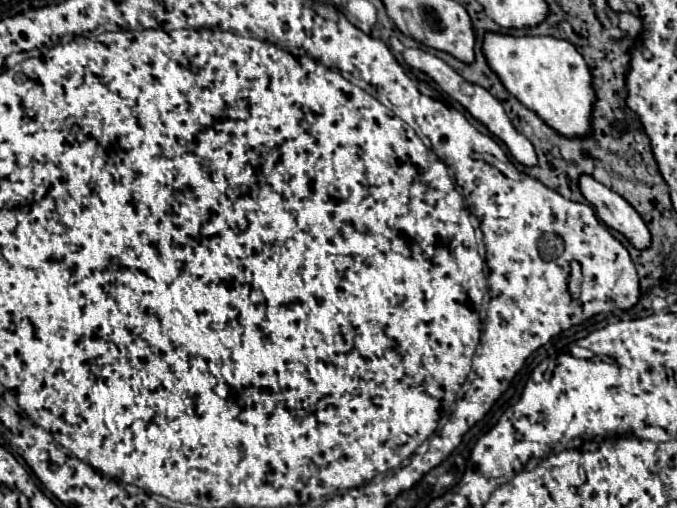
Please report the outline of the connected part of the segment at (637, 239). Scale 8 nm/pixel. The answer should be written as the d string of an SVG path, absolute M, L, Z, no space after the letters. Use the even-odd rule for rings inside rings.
M592 176L580 178L580 190L584 198L596 208L598 218L608 228L626 236L628 242L638 250L650 248L650 230L646 222L622 196L618 196L608 186L594 180Z

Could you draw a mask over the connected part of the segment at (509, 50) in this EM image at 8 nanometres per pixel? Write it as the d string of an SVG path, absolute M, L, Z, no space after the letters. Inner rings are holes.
M488 32L484 56L502 78L504 88L560 136L590 136L590 112L594 106L592 72L582 54L568 42L552 36L502 36Z

